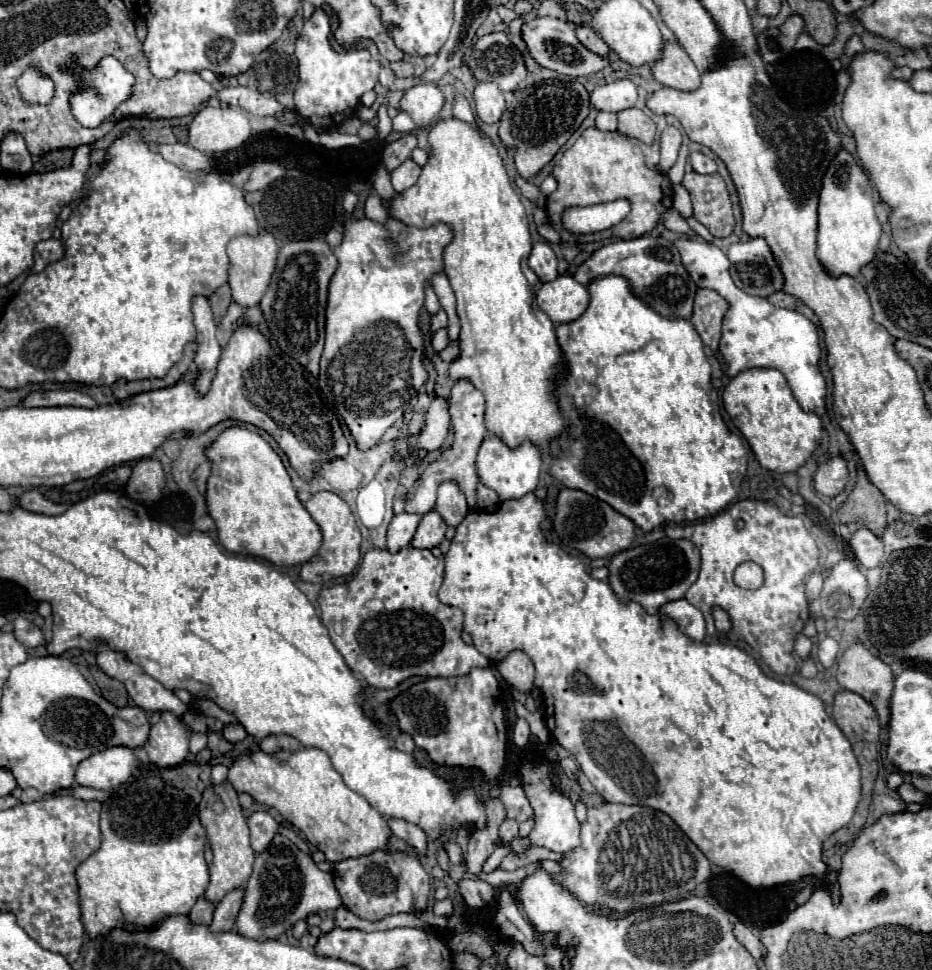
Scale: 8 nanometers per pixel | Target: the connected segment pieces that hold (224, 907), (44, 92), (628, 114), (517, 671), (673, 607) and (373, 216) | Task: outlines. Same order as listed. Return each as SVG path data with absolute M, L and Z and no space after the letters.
M242 888L230 890L220 900L220 904L216 906L216 912L214 912L214 920L210 924L210 930L212 932L232 930L236 926L236 918L238 918L238 912L242 908L242 902L244 902L244 890Z
M26 70L18 78L22 98L32 104L44 104L52 100L52 80L44 78L38 70Z
M628 108L618 114L618 128L622 126L622 134L636 138L648 146L656 142L656 124L650 116L646 116L638 108Z
M520 650L508 654L508 658L498 664L498 672L510 686L518 688L520 692L528 694L534 688L534 666L530 658Z
M686 598L666 602L662 606L662 610L664 610L664 614L668 614L680 626L680 630L684 630L684 634L688 634L688 638L692 638L696 642L702 642L706 638L704 616Z
M370 194L370 198L366 200L366 208L364 208L364 212L366 212L366 216L368 216L370 220L374 220L374 222L376 222L376 220L378 220L378 222L384 222L384 220L388 218L386 208L382 206L378 194Z

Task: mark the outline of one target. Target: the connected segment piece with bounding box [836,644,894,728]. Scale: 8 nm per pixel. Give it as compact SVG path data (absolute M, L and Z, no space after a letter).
M854 644L842 654L842 658L838 662L836 678L844 690L860 694L866 702L870 702L874 706L882 728L888 726L888 722L890 722L890 696L894 690L894 676L892 676L892 670L888 664L884 664L880 658L872 656L862 644Z

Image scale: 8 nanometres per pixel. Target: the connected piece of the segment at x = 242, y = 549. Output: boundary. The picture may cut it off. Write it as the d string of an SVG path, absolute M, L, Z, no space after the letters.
M242 426L226 428L206 450L206 458L212 462L212 474L208 478L206 504L212 520L218 528L220 544L234 554L258 556L266 558L276 566L298 566L308 562L316 550L320 548L322 534L318 524L310 518L306 508L296 496L296 488L282 464L282 458L274 452L274 448L258 434Z

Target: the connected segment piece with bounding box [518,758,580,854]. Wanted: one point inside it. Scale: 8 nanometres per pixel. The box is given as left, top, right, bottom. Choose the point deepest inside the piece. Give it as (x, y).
(556, 828)

